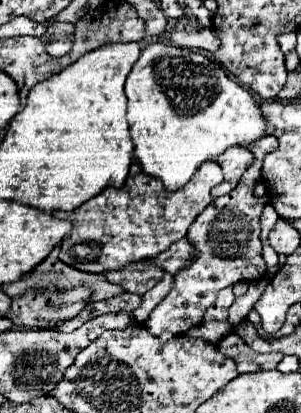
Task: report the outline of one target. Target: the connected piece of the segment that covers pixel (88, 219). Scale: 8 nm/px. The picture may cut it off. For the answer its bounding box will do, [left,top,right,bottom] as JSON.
[54,162,224,274]

